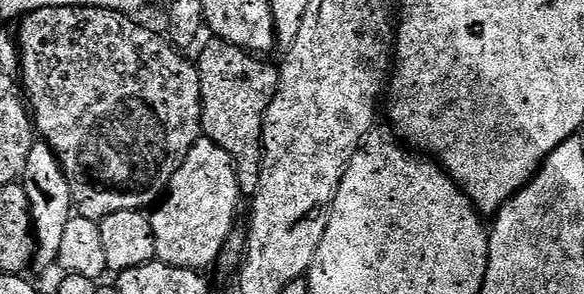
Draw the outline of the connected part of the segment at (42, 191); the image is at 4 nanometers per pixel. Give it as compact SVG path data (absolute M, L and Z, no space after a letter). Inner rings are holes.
M34 142L31 154L27 154L27 166L23 173L23 183L27 190L29 209L33 215L36 267L49 268L57 264L59 245L63 243L63 233L67 222L75 215L75 205L71 186L53 147L44 142Z

